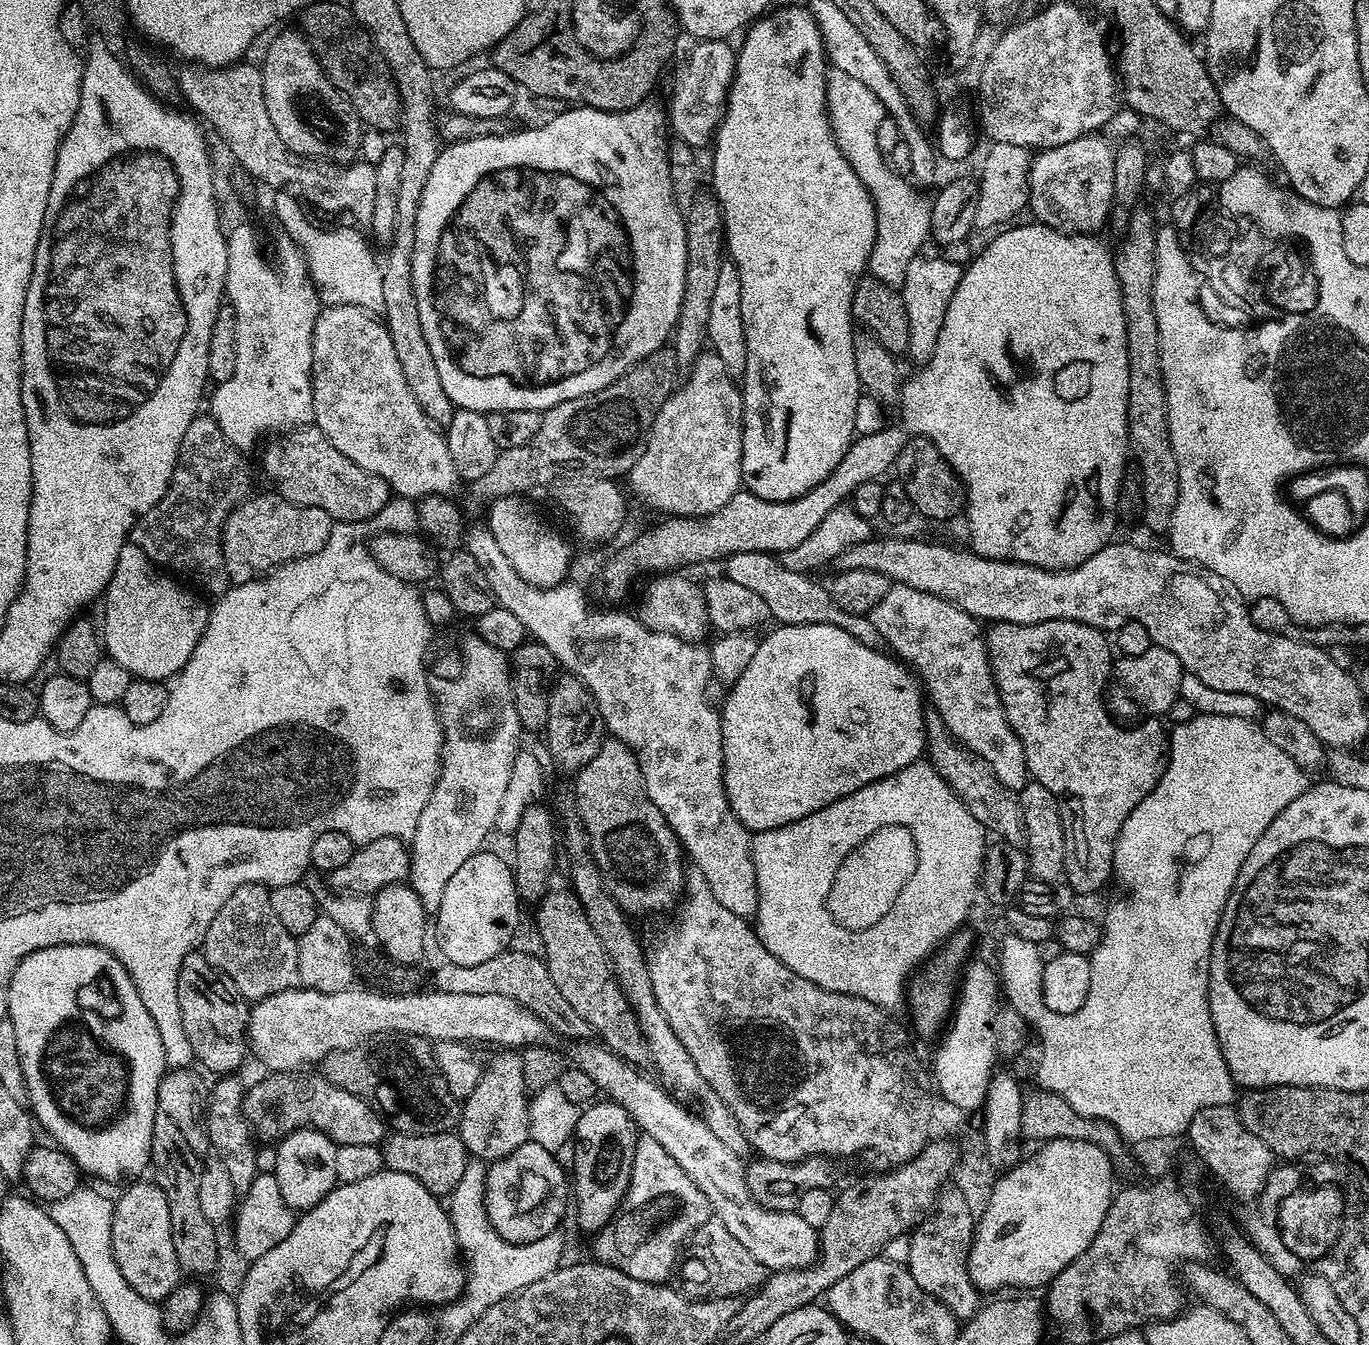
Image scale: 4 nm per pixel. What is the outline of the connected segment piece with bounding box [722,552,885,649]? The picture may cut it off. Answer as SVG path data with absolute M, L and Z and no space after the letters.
M743 552L727 557L723 575L728 579L746 586L746 590L758 594L762 602L766 602L768 615L773 621L780 624L825 624L826 626L838 626L838 630L846 630L858 642L862 642L871 648L883 649L885 647L882 634L874 626L871 615L859 616L850 614L834 602L831 591L824 588L816 580L811 580L811 575L794 570L786 570L782 562L775 555L766 552Z

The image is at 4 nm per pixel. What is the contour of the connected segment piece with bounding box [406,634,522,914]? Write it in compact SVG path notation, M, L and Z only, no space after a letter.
M469 634L458 637L433 664L431 661L428 668L428 685L436 702L436 712L440 715L440 725L444 728L444 751L440 754L440 776L430 794L430 802L426 802L426 810L422 810L422 818L418 818L418 826L410 837L412 865L406 877L428 914L439 910L450 878L454 878L454 873L466 858L485 847L484 839L491 834L492 828L497 827L502 794L506 794L522 735L514 697L514 676L508 673L508 660L501 648L495 648L480 636Z

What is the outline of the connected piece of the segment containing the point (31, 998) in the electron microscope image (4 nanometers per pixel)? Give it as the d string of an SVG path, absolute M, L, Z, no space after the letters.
M59 944L58 946L46 946L23 956L10 978L8 987L7 1019L14 1026L14 1034L18 1037L18 1062L22 1062L22 1078L24 1088L28 1092L26 1101L35 1123L40 1124L52 1135L51 1143L60 1151L65 1152L76 1163L81 1173L97 1176L100 1180L124 1180L136 1178L140 1171L149 1167L152 1159L152 1135L154 1134L154 1114L158 1102L158 1086L160 1079L164 1077L166 1065L164 1063L164 1050L162 1037L158 1034L158 1026L154 1024L154 1018L146 1010L142 998L138 998L138 990L134 986L130 974L104 948L93 944Z

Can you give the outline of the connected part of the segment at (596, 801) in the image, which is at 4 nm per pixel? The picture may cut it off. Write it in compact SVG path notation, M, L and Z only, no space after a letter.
M605 739L598 754L594 754L594 758L590 758L590 762L586 762L586 766L575 773L574 791L576 809L580 811L580 820L592 847L592 857L598 870L602 870L602 878L614 902L618 902L620 909L632 918L644 916L647 912L660 912L663 908L675 909L684 891L686 860L682 855L680 841L670 830L658 806L654 806L646 794L636 755L622 741Z

